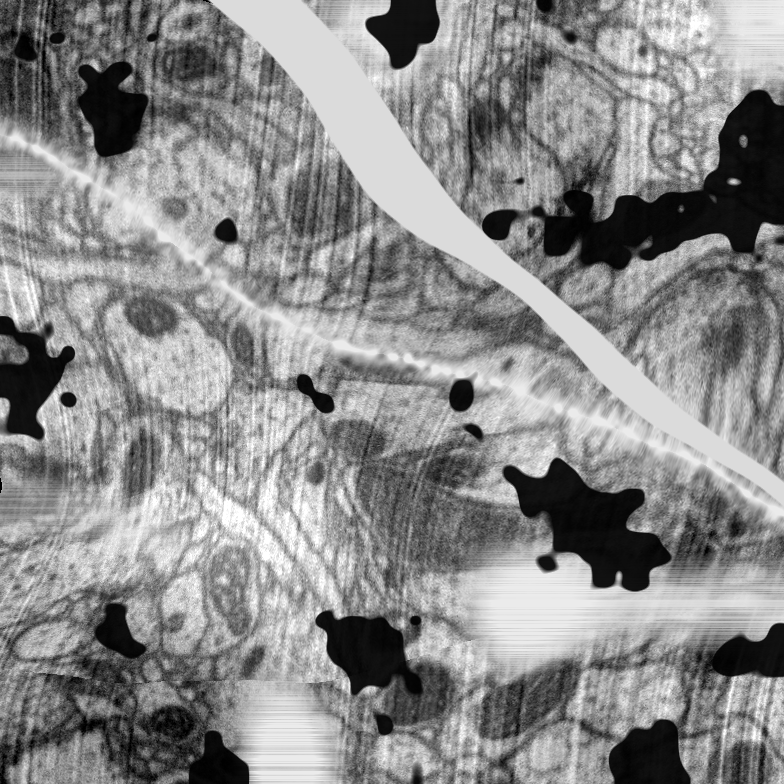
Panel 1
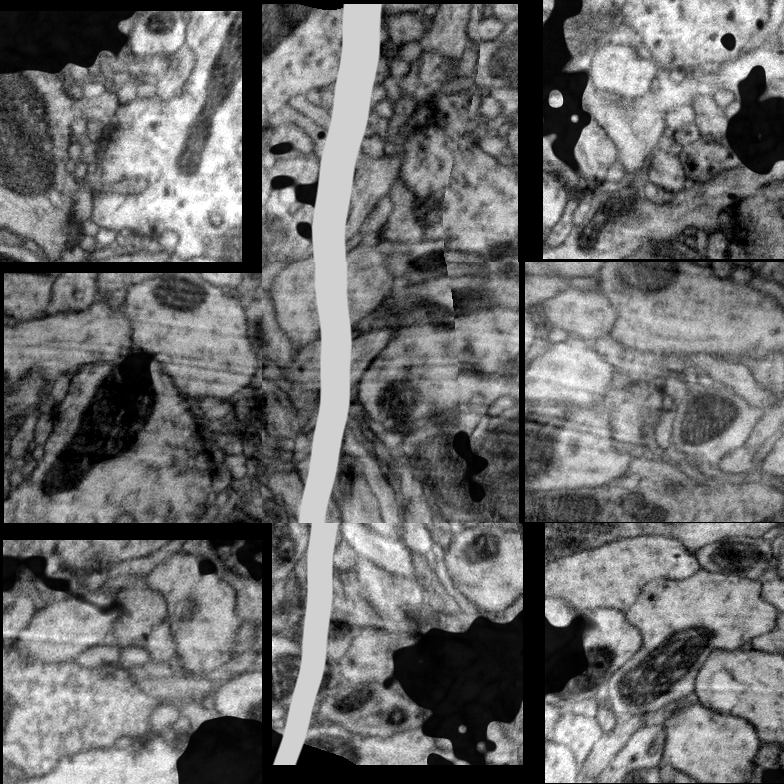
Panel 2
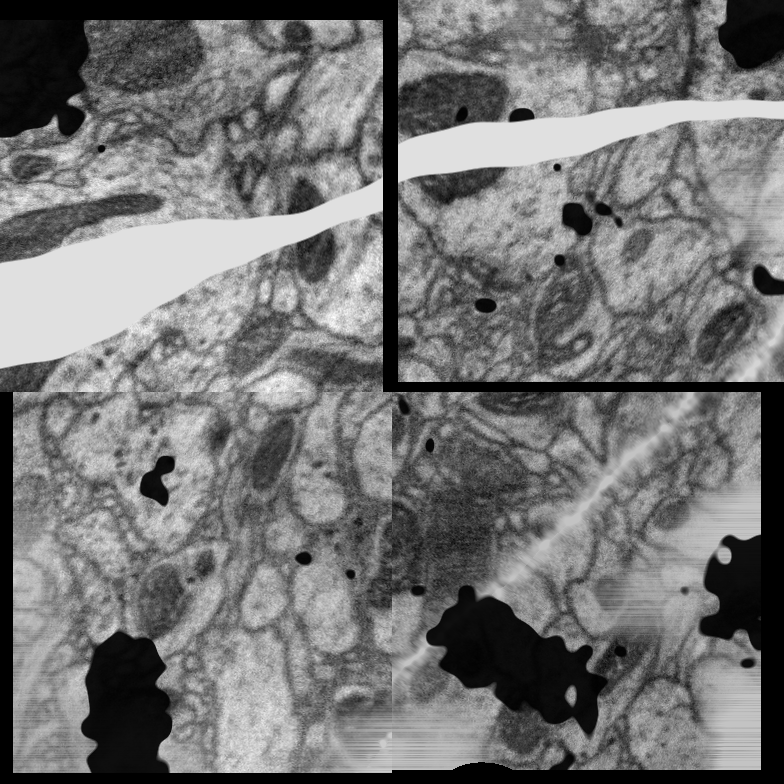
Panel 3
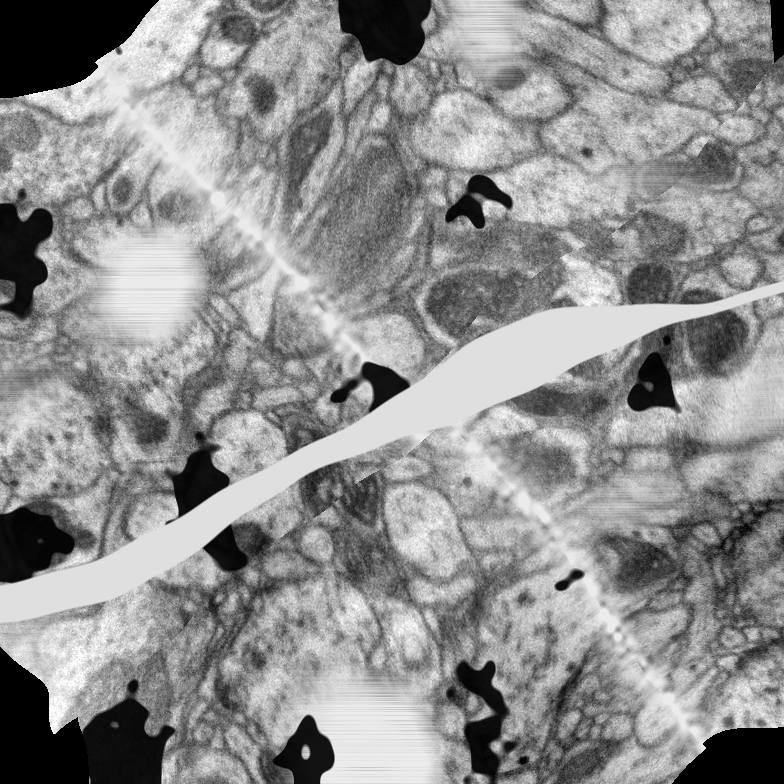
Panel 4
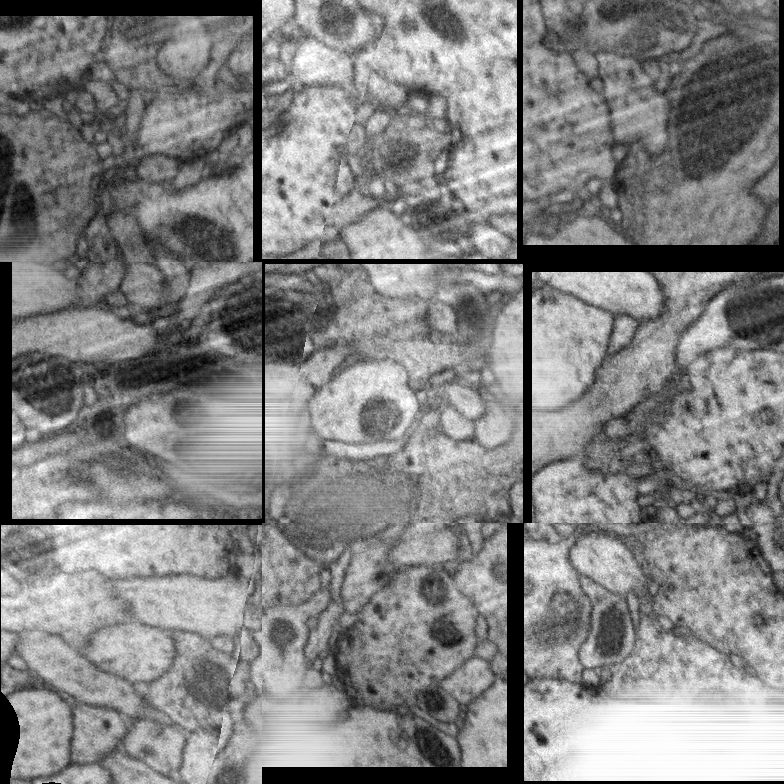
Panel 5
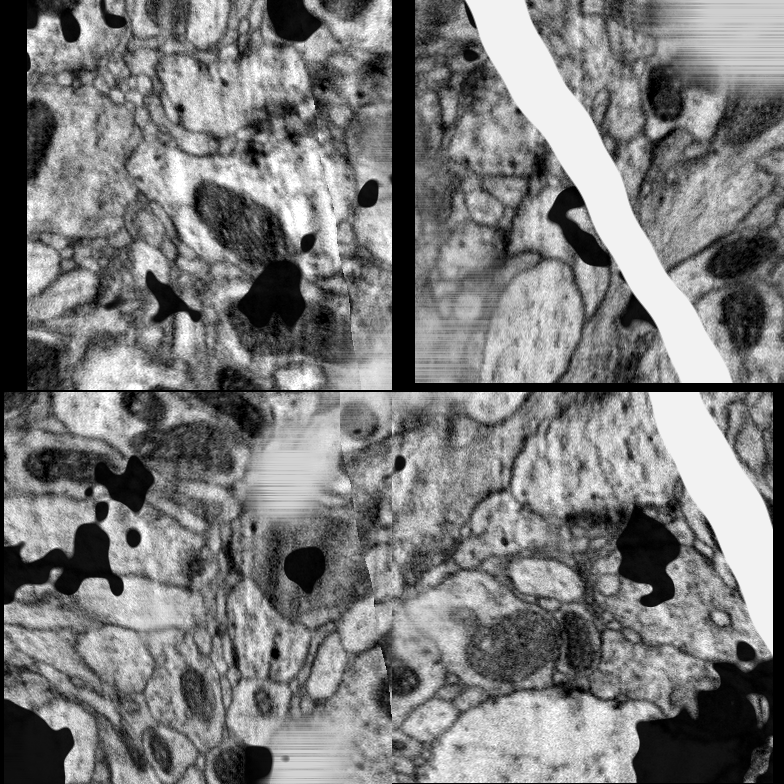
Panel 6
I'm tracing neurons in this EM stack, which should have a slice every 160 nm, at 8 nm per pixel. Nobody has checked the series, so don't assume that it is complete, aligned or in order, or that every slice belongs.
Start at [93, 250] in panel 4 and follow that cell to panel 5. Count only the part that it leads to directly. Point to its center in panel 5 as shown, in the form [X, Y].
[598, 555]

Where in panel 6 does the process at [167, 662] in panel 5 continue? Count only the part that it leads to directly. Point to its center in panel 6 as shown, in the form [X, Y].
[121, 659]

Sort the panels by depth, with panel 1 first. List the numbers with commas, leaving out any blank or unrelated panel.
1, 2, 3, 4, 5, 6

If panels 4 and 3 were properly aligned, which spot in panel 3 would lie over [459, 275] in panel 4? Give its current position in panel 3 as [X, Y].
[424, 554]

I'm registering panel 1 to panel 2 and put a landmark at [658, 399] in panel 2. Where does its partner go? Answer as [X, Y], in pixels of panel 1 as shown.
[698, 313]

